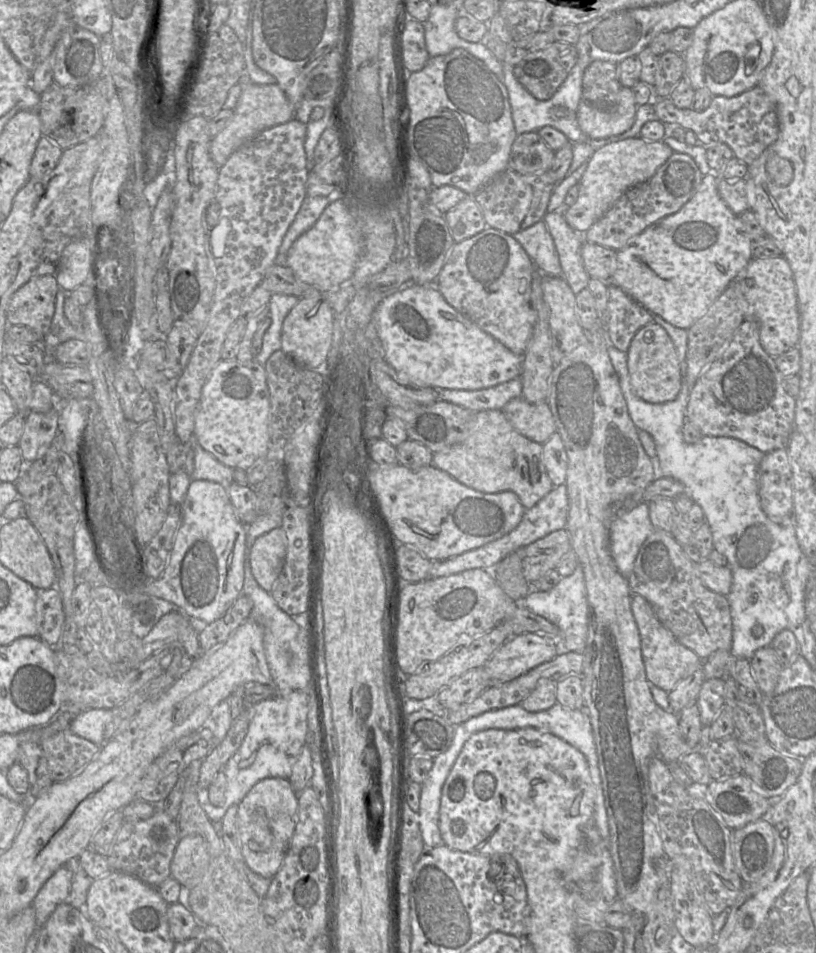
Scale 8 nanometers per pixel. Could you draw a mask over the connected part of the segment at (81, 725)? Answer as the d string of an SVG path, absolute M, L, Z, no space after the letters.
M87 709L72 717L69 729L77 736L102 746L105 727L110 720L111 709Z

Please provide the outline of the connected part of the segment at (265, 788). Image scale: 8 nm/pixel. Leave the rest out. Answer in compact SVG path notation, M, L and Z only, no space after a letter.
M288 779L258 781L238 804L237 829L246 865L263 878L272 879L281 868L297 821L298 798Z

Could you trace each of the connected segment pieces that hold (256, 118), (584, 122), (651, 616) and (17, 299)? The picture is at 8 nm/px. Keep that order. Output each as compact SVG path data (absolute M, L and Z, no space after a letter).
M246 69L245 74L241 76L238 83L240 83L242 86L242 92L235 108L233 109L233 117L231 121L227 124L227 126L216 136L214 136L210 142L210 156L219 168L221 168L226 163L229 156L235 150L254 138L261 131L278 124L286 123L289 120L293 119L295 116L295 106L288 100L285 93L278 86L278 84L254 84L250 82L250 80L247 80Z
M622 86L616 107L596 107L581 100L577 108L578 124L591 139L617 136L632 127L637 107L632 89Z
M632 594L631 610L640 633L641 650L647 679L666 692L671 692L679 681L703 666L703 660L682 645L657 618L651 604L641 595Z
M55 275L30 279L10 299L7 310L8 324L27 326L43 340L50 332L58 289Z

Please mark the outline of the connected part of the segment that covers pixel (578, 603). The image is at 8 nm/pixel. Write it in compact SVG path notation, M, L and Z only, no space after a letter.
M580 564L571 575L562 577L560 582L552 589L548 591L532 589L522 601L522 604L531 612L544 617L559 628L558 637L555 639L561 645L561 650L584 653L590 608L587 600L584 572Z

